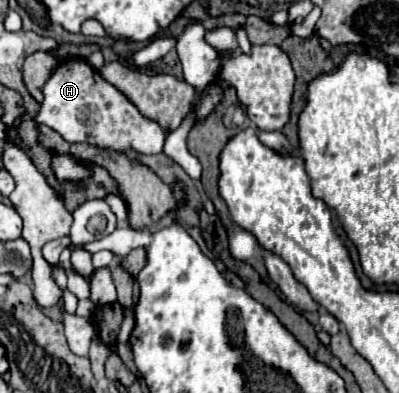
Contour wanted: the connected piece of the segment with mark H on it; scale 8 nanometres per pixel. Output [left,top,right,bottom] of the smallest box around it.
[38,59,166,155]

